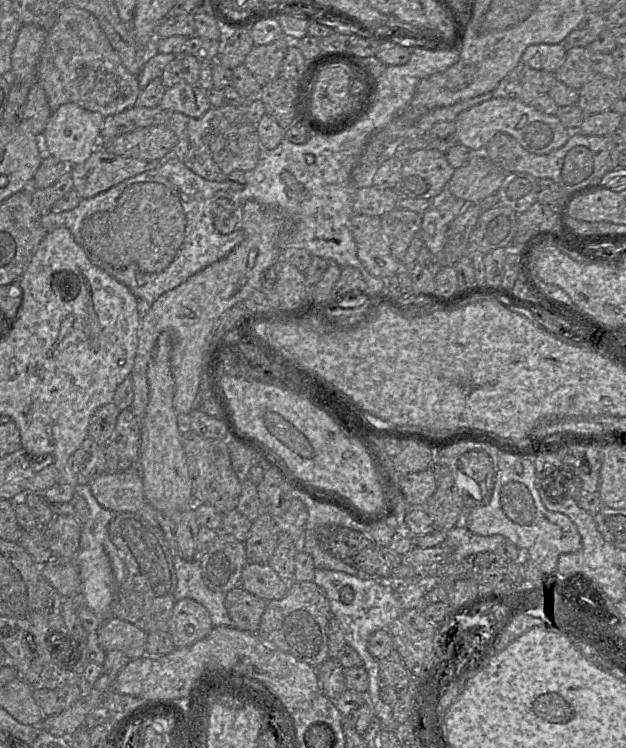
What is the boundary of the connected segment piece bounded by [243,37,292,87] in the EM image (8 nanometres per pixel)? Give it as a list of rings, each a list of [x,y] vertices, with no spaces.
[[[282,37],[268,45],[254,45],[246,56],[243,64],[262,87],[279,76],[290,42]]]

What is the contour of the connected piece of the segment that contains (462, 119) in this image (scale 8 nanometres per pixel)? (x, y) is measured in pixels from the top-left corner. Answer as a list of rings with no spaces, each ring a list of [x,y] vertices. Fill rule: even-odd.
[[[493,97],[462,111],[457,115],[454,124],[458,143],[470,148],[474,153],[482,153],[495,135],[508,134],[527,151],[546,154],[562,147],[572,133],[556,115],[544,114],[530,104],[503,97]]]

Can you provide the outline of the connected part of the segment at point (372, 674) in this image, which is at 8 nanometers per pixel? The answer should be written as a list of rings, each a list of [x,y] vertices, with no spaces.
[[[316,569],[313,581],[324,589],[331,607],[331,617],[334,616],[339,621],[346,645],[354,648],[362,659],[362,666],[368,674],[367,702],[372,708],[372,715],[378,717],[383,730],[395,731],[399,723],[393,717],[392,706],[380,698],[378,660],[367,649],[370,635],[380,629],[388,629],[405,611],[396,598],[394,583],[376,583],[370,579],[361,579],[345,572],[326,569]]]

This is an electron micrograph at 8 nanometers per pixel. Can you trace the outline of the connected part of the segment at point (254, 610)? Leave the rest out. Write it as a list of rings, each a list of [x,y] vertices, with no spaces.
[[[240,585],[226,593],[225,607],[233,623],[233,627],[250,633],[259,629],[267,601],[259,598]]]

